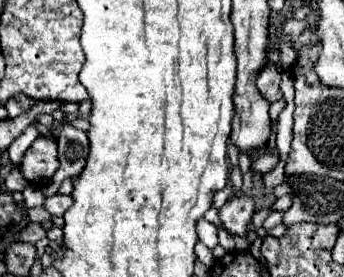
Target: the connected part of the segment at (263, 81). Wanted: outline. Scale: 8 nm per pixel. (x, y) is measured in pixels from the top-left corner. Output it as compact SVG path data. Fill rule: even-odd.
M268 62L260 76L258 76L258 82L256 82L260 94L268 100L268 102L276 102L282 98L282 90L280 90L280 72L276 68L276 64Z

